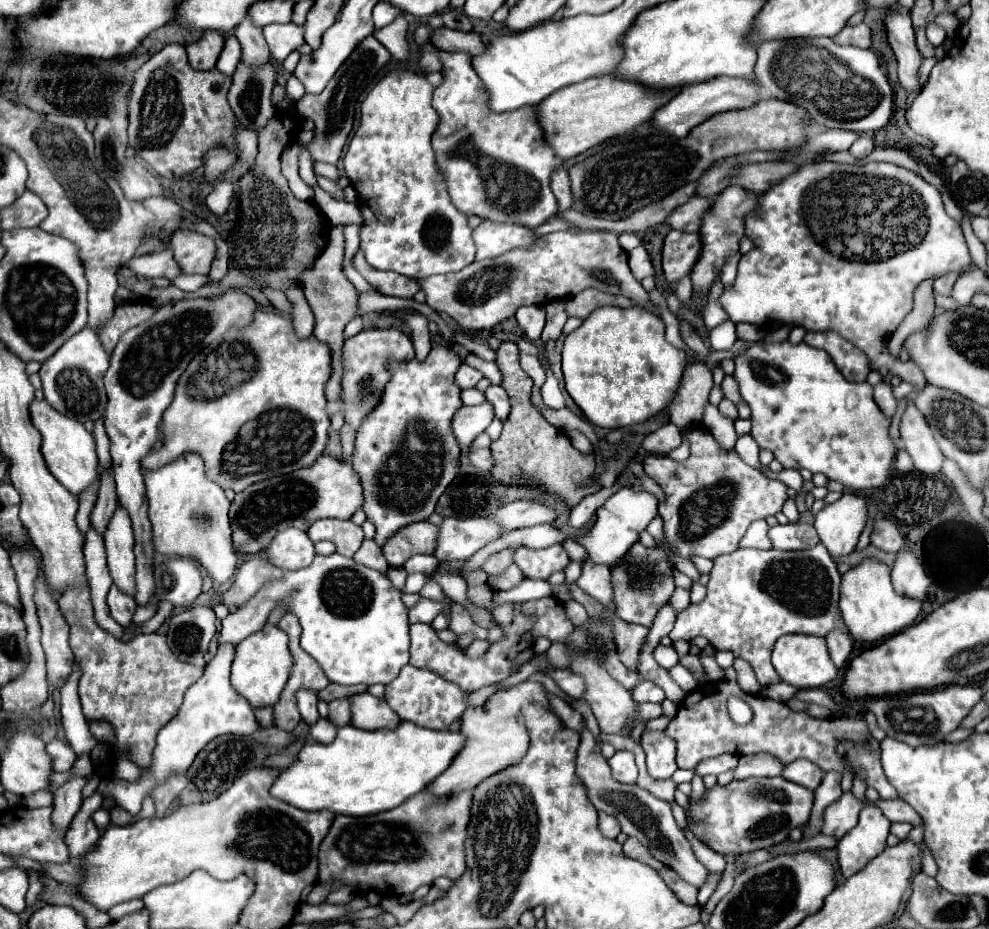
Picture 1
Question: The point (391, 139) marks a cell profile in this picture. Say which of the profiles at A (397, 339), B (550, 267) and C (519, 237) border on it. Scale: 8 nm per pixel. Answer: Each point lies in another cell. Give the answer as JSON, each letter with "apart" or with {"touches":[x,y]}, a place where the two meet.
{"A":"apart","B":{"touches":[446,272]},"C":{"touches":[474,244]}}

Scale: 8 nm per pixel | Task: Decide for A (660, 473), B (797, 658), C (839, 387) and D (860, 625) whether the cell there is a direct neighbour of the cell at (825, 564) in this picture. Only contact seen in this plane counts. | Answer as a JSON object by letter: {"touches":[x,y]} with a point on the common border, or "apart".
{"A":{"touches":[725,553]},"B":{"touches":[775,643]},"C":"apart","D":{"touches":[838,605]}}

